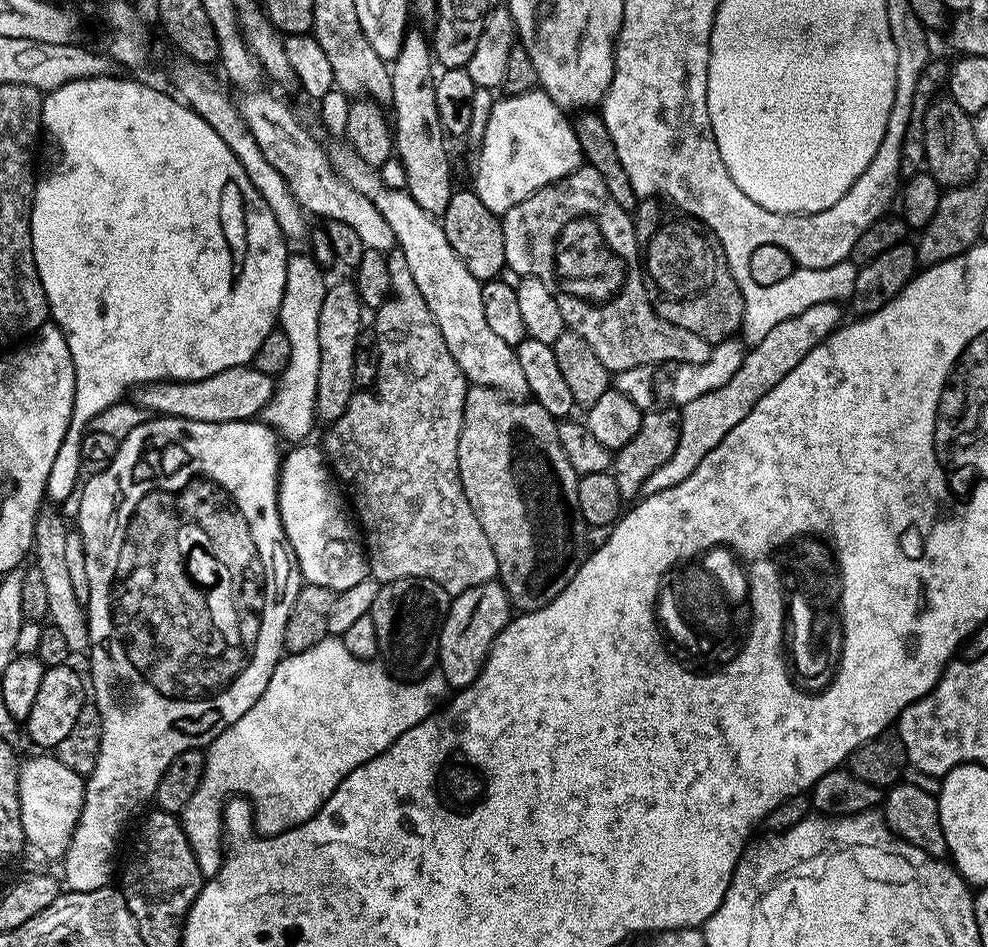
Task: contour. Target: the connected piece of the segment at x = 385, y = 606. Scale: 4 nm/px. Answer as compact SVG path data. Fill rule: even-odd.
M398 578L389 584L381 584L370 615L376 644L384 647L383 659L397 677L405 681L419 680L437 667L440 627L444 625L449 603L446 590L430 578Z

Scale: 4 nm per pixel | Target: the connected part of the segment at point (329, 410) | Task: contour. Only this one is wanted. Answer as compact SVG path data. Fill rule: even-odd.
M351 279L328 284L326 298L322 298L322 314L318 314L318 390L316 391L316 419L332 425L347 409L358 385L354 378L354 350L360 340L362 305L355 283Z

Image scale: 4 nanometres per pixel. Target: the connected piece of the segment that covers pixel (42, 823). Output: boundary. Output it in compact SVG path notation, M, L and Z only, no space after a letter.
M36 754L33 760L25 759L20 765L18 798L25 841L44 856L59 861L68 849L70 838L82 814L85 777L74 774L70 766L62 766L55 755Z

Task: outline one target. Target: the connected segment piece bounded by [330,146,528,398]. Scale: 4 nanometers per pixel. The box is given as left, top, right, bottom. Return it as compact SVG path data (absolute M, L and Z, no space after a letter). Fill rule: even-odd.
M350 146L331 149L330 159L336 175L340 176L358 194L366 194L374 206L390 222L394 230L396 245L406 256L407 265L414 276L414 282L426 300L430 314L436 319L437 326L446 340L455 362L464 371L465 378L472 384L481 384L503 392L509 398L520 398L528 392L526 374L518 363L516 349L513 345L502 342L490 325L486 323L486 313L482 310L482 284L466 270L462 258L454 254L454 246L444 233L443 223L430 215L405 189L388 189L383 184L379 171L370 167Z

